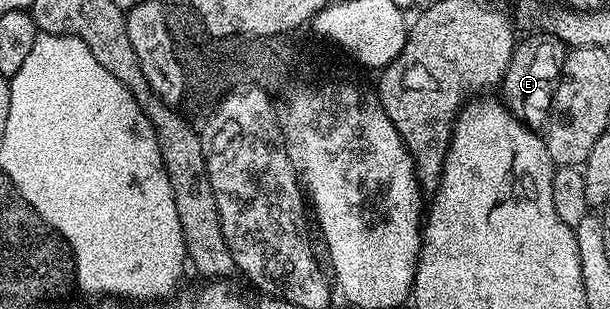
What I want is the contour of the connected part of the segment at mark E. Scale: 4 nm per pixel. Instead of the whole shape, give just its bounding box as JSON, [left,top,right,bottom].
[502,32,566,132]

